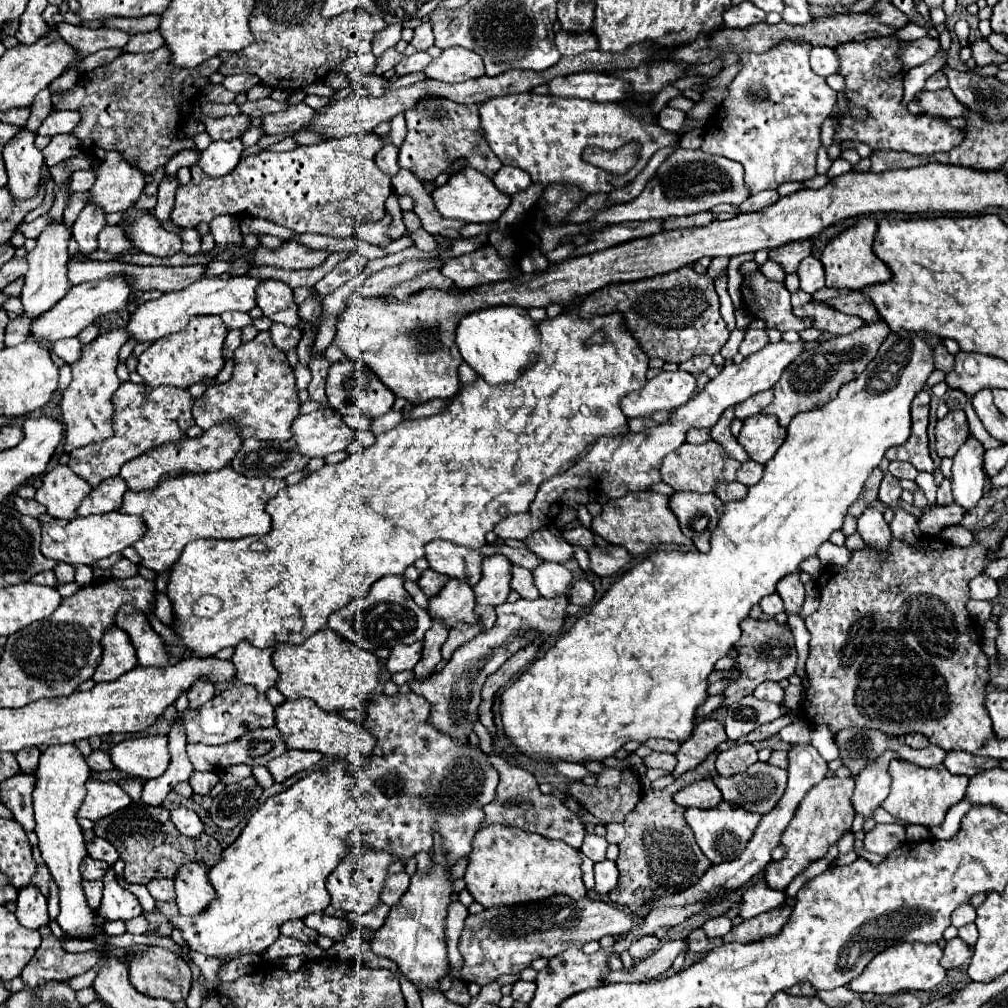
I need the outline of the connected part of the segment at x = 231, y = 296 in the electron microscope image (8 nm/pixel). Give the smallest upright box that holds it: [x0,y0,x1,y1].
[125,277,259,343]

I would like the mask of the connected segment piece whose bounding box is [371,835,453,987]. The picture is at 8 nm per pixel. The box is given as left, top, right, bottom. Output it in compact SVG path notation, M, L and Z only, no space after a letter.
M435 835L435 857L433 857L431 875L415 873L411 877L411 885L407 893L399 899L399 905L393 905L385 925L375 933L371 941L371 949L377 955L389 957L401 969L401 973L419 987L439 987L439 979L445 977L449 969L447 949L445 949L445 915L447 905L451 903L451 881L449 873L443 869L441 855L441 839Z

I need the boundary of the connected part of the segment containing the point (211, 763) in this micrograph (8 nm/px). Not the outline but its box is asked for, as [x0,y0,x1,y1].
[187,727,285,771]

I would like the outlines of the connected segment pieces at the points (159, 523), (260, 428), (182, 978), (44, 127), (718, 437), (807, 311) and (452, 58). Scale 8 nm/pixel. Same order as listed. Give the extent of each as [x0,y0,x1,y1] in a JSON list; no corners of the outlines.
[[119,465,285,573],[193,331,299,441],[129,947,193,1003],[37,111,81,135],[711,409,749,463],[793,301,863,335],[423,47,485,83]]

